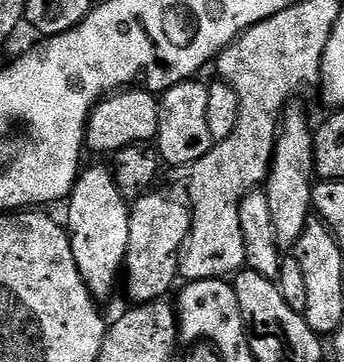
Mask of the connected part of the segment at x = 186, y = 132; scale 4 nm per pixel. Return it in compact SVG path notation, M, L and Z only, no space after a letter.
M202 80L181 82L172 88L161 91L158 98L158 111L160 112L160 124L158 125L158 137L156 149L159 158L167 167L179 166L185 168L200 160L214 147L215 138L208 129L208 92L209 85Z

